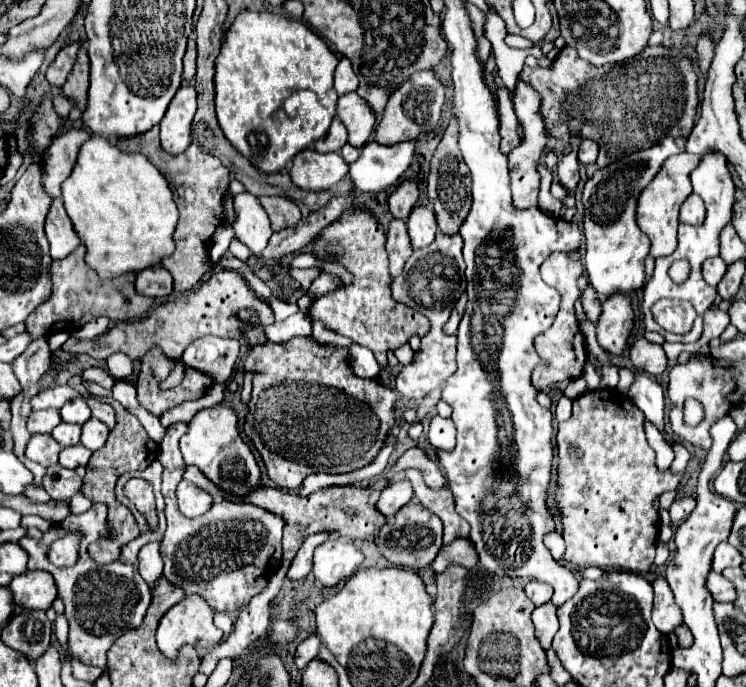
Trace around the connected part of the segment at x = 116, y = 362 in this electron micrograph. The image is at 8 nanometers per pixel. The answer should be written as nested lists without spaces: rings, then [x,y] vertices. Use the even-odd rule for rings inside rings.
[[[111,354],[107,358],[107,366],[115,380],[127,380],[133,374],[133,362],[125,354]]]

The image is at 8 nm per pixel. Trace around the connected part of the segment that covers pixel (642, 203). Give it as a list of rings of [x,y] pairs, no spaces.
[[[683,152],[679,156],[667,158],[663,162],[659,174],[655,174],[653,182],[643,188],[637,200],[637,226],[641,228],[643,234],[649,236],[651,240],[651,256],[669,256],[677,248],[677,226],[679,226],[679,206],[685,202],[685,198],[691,194],[691,180],[689,174],[699,166],[701,157],[695,154]]]

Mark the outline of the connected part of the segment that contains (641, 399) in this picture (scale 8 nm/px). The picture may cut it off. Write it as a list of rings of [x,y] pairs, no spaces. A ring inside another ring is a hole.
[[[639,374],[637,376],[637,380],[635,380],[635,384],[631,386],[631,390],[629,390],[629,398],[645,412],[645,418],[651,422],[651,424],[655,424],[657,426],[657,430],[661,432],[661,436],[665,438],[665,442],[669,444],[669,440],[667,440],[667,432],[665,432],[665,402],[663,402],[663,386],[657,382],[657,380],[653,380],[651,376],[647,376],[647,374]]]

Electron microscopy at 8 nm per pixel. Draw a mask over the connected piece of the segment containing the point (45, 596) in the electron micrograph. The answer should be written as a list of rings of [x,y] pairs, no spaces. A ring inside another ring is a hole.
[[[27,570],[9,584],[15,604],[27,610],[47,610],[57,598],[57,586],[49,572]]]

